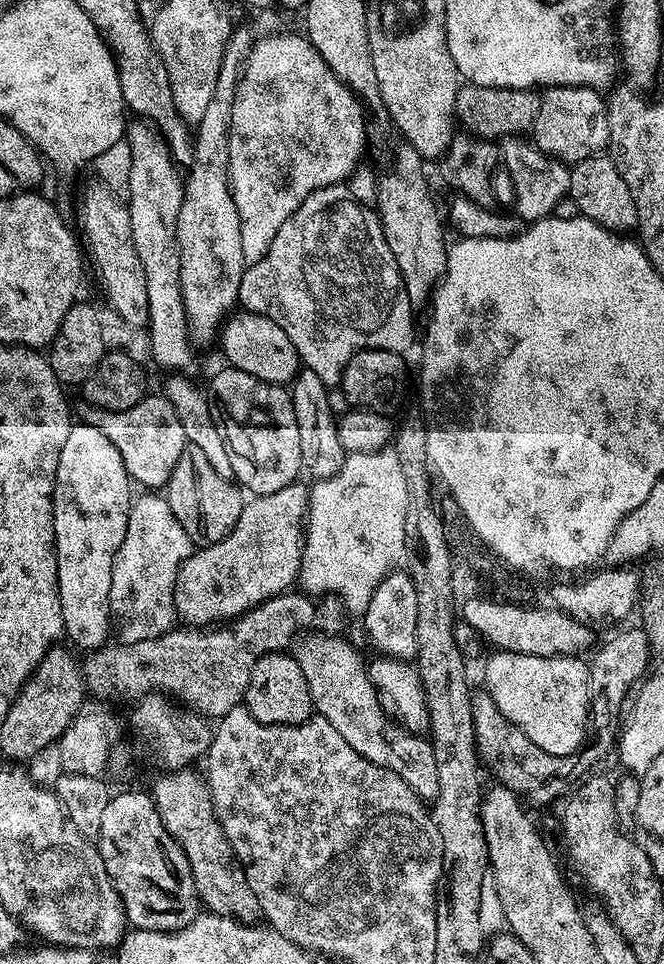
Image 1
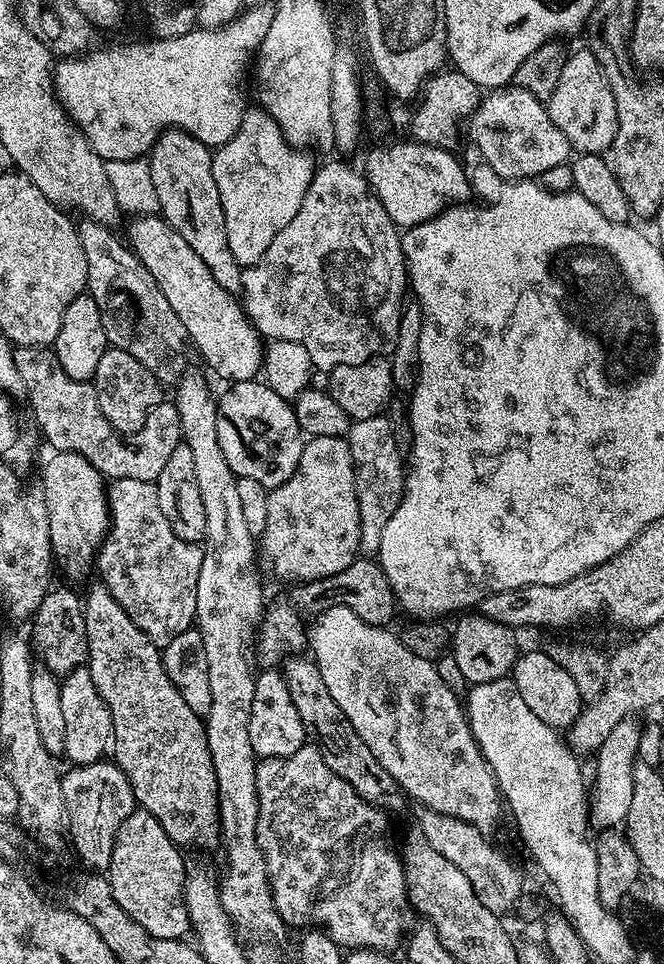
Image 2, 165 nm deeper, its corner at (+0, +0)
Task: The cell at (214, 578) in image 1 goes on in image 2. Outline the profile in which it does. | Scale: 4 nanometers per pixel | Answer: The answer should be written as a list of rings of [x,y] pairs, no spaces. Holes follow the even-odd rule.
[[[343,436],[311,437],[302,450],[296,472],[268,493],[266,526],[258,536],[258,560],[276,576],[296,582],[328,580],[346,570],[360,552],[360,493],[356,490],[356,463]]]

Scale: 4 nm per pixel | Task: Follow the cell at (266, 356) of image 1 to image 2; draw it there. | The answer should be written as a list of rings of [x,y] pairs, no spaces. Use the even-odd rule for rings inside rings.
[[[153,214],[135,217],[131,222],[133,224],[128,228],[127,243],[135,252],[137,258],[145,264],[146,270],[154,276],[159,290],[162,290],[162,294],[166,296],[166,301],[174,310],[174,314],[181,319],[191,347],[193,344],[200,351],[200,356],[208,363],[209,370],[214,375],[228,380],[224,382],[257,379],[262,372],[265,345],[262,343],[260,333],[252,325],[247,312],[244,311],[241,303],[233,296],[233,293],[224,290],[214,280],[214,275],[211,274],[205,262],[202,262],[202,258],[190,248],[185,238],[182,238],[180,233],[176,232],[165,219]]]

